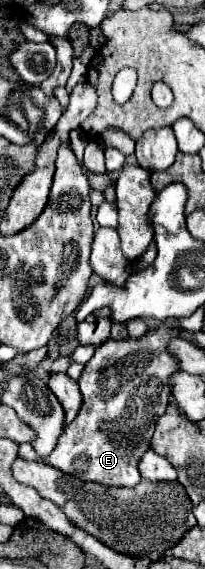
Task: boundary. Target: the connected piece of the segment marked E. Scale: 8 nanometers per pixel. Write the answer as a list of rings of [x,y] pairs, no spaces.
[[[157,326],[149,328],[147,334],[139,340],[127,338],[127,340],[107,340],[101,344],[93,358],[85,364],[83,374],[79,378],[79,390],[83,396],[83,406],[77,414],[77,418],[65,426],[63,434],[57,440],[55,450],[47,458],[39,458],[30,443],[19,444],[19,458],[23,460],[39,460],[45,462],[65,474],[71,474],[75,478],[87,480],[87,482],[99,482],[107,486],[133,486],[141,480],[141,474],[137,470],[137,458],[145,450],[149,450],[149,438],[153,436],[153,426],[157,418],[165,412],[169,398],[171,398],[171,384],[169,376],[179,372],[179,362],[169,354],[169,340],[179,336],[179,328],[171,326]]]

